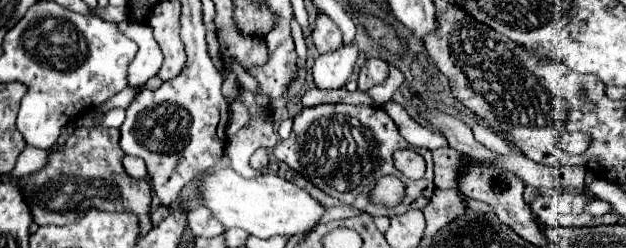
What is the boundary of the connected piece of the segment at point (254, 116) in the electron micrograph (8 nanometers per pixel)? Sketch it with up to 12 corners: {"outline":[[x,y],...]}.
{"outline":[[239,90],[251,120],[227,144],[231,168],[245,178],[261,172],[249,166],[257,148],[273,148],[279,136],[259,114],[255,94]]}

